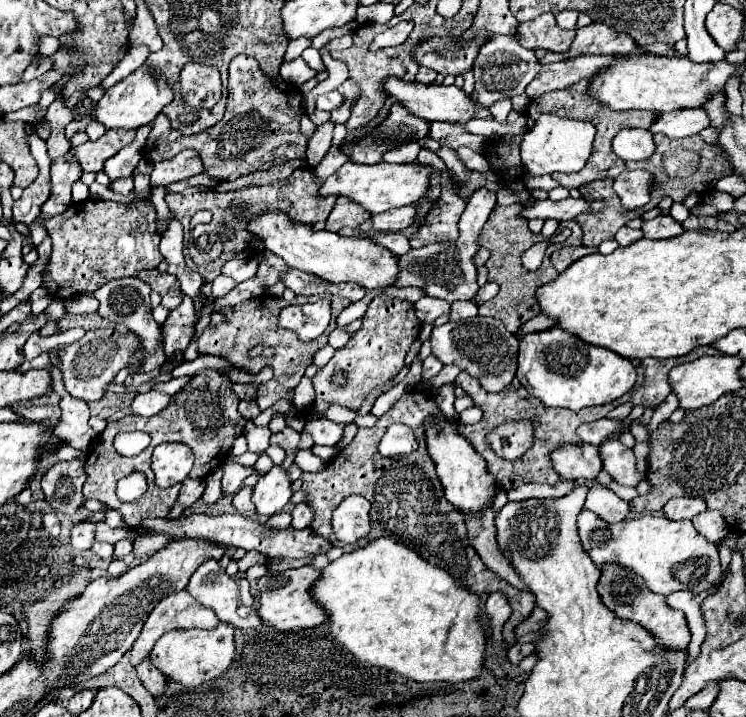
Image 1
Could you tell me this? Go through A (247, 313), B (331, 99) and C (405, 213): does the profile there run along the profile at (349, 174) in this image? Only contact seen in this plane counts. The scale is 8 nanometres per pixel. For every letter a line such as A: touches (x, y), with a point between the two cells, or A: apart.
A: apart
B: apart
C: touches (393, 208)

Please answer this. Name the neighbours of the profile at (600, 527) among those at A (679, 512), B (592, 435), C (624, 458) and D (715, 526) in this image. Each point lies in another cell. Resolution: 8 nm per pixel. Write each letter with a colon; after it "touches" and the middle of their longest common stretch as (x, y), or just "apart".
A: touches (675, 520)
B: apart
C: apart
D: touches (701, 534)

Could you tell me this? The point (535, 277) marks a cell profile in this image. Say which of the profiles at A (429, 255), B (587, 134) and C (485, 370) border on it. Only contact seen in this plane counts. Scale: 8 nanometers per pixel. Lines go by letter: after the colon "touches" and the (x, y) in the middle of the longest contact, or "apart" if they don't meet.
A: touches (482, 227)
B: apart
C: touches (497, 319)

